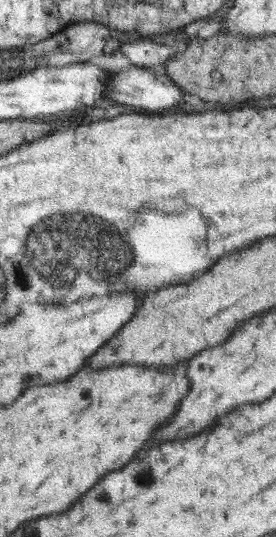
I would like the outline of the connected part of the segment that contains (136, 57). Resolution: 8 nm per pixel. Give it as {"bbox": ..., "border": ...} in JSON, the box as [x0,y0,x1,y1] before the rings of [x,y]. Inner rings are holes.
{"bbox":[120,38,176,67],"border":[[[139,38],[121,45],[120,51],[128,61],[136,67],[162,66],[176,52],[175,47],[170,47],[160,38]]]}

